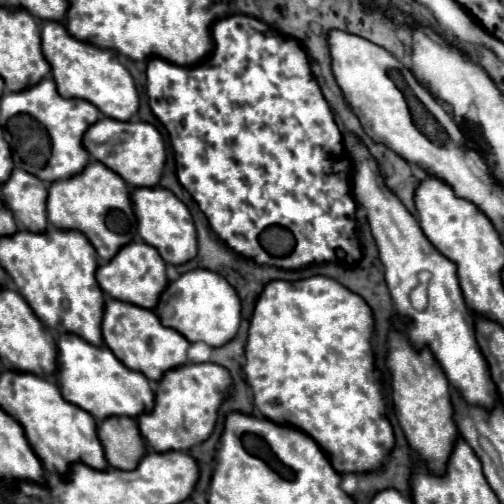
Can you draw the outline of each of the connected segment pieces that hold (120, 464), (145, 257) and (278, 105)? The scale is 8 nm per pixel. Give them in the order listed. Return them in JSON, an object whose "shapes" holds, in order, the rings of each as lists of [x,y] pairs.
{"shapes":[[[[110,416],[102,420],[98,424],[98,438],[112,468],[132,470],[146,452],[136,420],[128,416]]],[[[132,242],[132,244],[126,244],[124,248],[120,248],[120,252],[108,264],[104,264],[96,270],[96,280],[98,280],[100,288],[104,290],[104,294],[108,294],[110,298],[130,302],[140,308],[154,308],[158,302],[158,296],[162,294],[162,290],[168,284],[164,260],[156,252],[156,248],[152,248],[150,244],[144,244],[144,242]]],[[[246,14],[216,20],[212,40],[212,52],[192,68],[182,68],[160,58],[152,58],[146,68],[148,102],[154,116],[168,130],[180,184],[192,194],[212,230],[236,254],[256,264],[260,264],[258,234],[274,224],[290,228],[296,246],[280,262],[268,264],[296,270],[312,262],[334,262],[340,252],[348,260],[358,260],[360,246],[354,232],[356,202],[350,194],[350,162],[342,158],[342,134],[318,82],[310,76],[308,56],[296,40],[278,34],[266,22]]]]}

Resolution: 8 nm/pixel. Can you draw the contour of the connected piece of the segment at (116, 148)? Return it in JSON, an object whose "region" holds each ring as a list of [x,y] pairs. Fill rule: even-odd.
{"region":[[[102,118],[86,130],[82,142],[94,160],[114,170],[118,176],[124,178],[126,184],[134,188],[142,188],[142,186],[156,186],[160,182],[162,168],[166,162],[166,148],[162,134],[152,124]]]}

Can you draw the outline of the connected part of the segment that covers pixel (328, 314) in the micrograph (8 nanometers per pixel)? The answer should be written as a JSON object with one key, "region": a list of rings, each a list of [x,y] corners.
{"region":[[[312,276],[306,280],[296,280],[296,282],[286,282],[286,280],[272,280],[272,284],[268,284],[268,288],[264,288],[264,292],[258,296],[254,314],[252,314],[252,322],[250,322],[250,332],[248,332],[248,342],[246,342],[246,364],[244,364],[244,380],[248,382],[248,386],[254,392],[254,406],[272,422],[276,424],[292,424],[292,428],[302,430],[304,434],[308,434],[310,438],[316,440],[316,444],[324,450],[324,454],[328,456],[332,468],[340,474],[346,472],[370,472],[382,466],[384,456],[392,450],[394,446],[394,434],[392,434],[392,426],[384,414],[384,398],[380,392],[380,374],[374,372],[374,354],[372,354],[372,346],[370,346],[370,334],[372,334],[372,310],[368,308],[368,304],[354,292],[350,292],[348,288],[344,288],[342,284],[338,284],[332,278],[326,276]]]}

